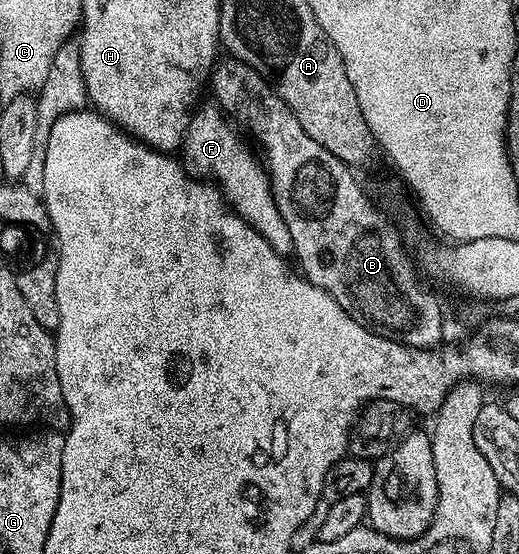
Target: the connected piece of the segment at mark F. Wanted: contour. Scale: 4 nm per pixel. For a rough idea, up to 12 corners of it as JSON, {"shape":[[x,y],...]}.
{"shape":[[215,104],[193,112],[189,173],[279,253],[294,248],[267,168]]}

